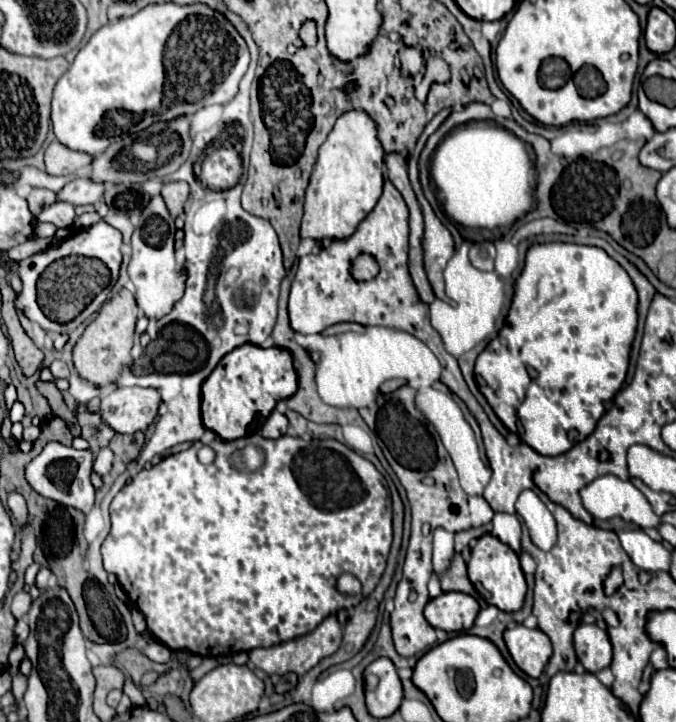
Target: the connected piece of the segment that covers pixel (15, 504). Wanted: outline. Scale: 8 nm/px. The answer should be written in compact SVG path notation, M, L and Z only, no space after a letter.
M10 493L8 495L8 507L12 511L12 515L16 517L16 521L22 525L22 529L30 529L28 525L28 509L26 509L26 501L20 493Z

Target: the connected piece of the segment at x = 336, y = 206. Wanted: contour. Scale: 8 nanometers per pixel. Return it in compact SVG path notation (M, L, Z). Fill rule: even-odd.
M360 109L344 111L328 139L318 151L304 199L302 237L326 241L332 237L350 237L358 223L374 209L382 193L384 149L378 141L374 119Z

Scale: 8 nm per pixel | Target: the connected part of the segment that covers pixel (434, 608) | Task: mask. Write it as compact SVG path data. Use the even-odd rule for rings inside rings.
M448 591L428 601L424 609L424 617L432 627L454 633L454 631L470 629L478 611L480 605L472 595L460 591Z

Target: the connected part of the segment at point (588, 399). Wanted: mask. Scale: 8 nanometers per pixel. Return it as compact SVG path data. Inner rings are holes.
M560 241L532 245L526 253L524 267L522 267L518 279L514 281L514 297L512 297L512 305L510 305L510 311L506 315L504 327L498 331L498 335L488 343L488 347L476 359L474 375L478 381L478 389L488 399L490 407L500 417L500 421L512 433L516 433L524 443L528 443L532 449L536 449L540 455L562 455L562 453L566 453L568 449L572 449L576 443L584 441L594 431L600 415L604 413L604 403L610 401L620 391L620 387L624 383L624 377L628 371L628 361L630 361L630 349L632 349L632 341L634 341L636 325L638 325L636 307L638 307L636 285L632 283L630 275L620 267L620 263L614 261L604 249L592 247L592 245L560 243Z

